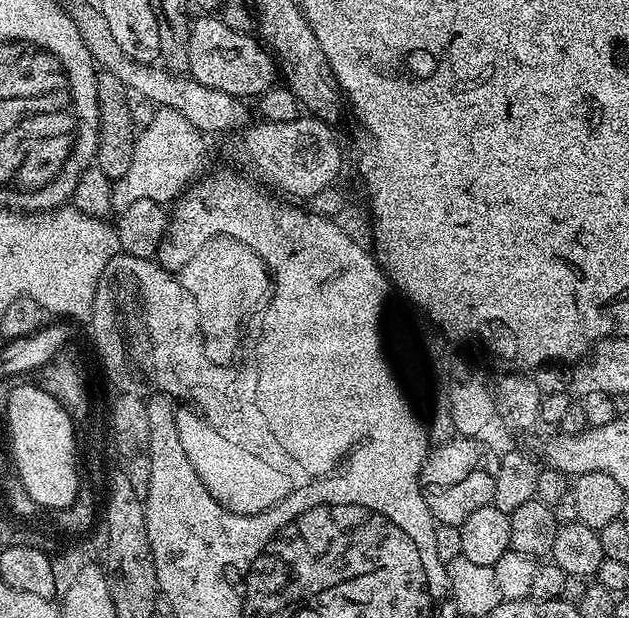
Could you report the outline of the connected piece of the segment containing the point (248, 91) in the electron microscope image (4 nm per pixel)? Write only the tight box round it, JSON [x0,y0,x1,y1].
[190,17,277,100]

